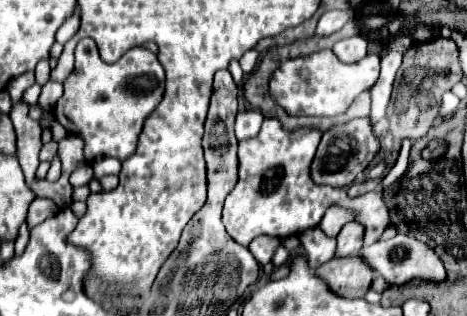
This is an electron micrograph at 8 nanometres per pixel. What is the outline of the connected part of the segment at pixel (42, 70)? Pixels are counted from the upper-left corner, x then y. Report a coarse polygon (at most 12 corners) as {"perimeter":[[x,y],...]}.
{"perimeter":[[47,60],[35,68],[35,82],[39,86],[49,80],[51,66]]}

